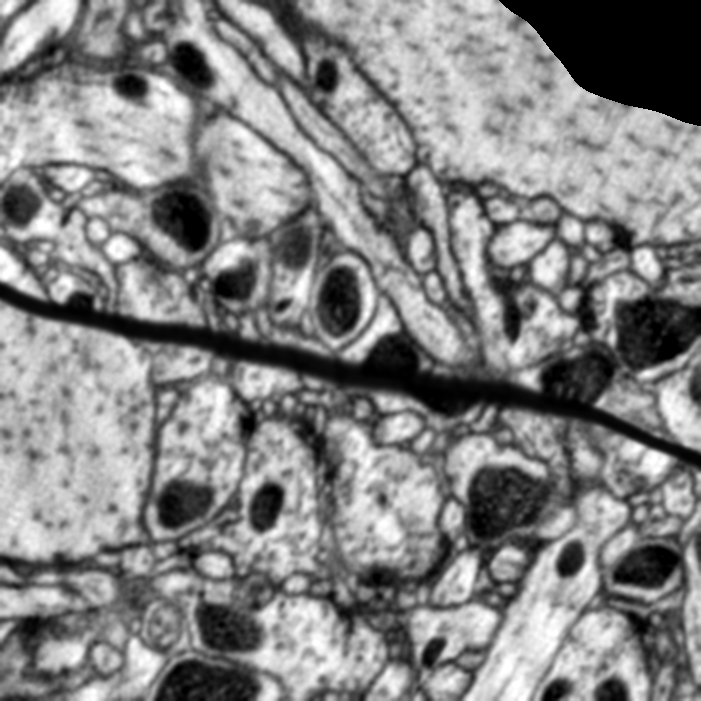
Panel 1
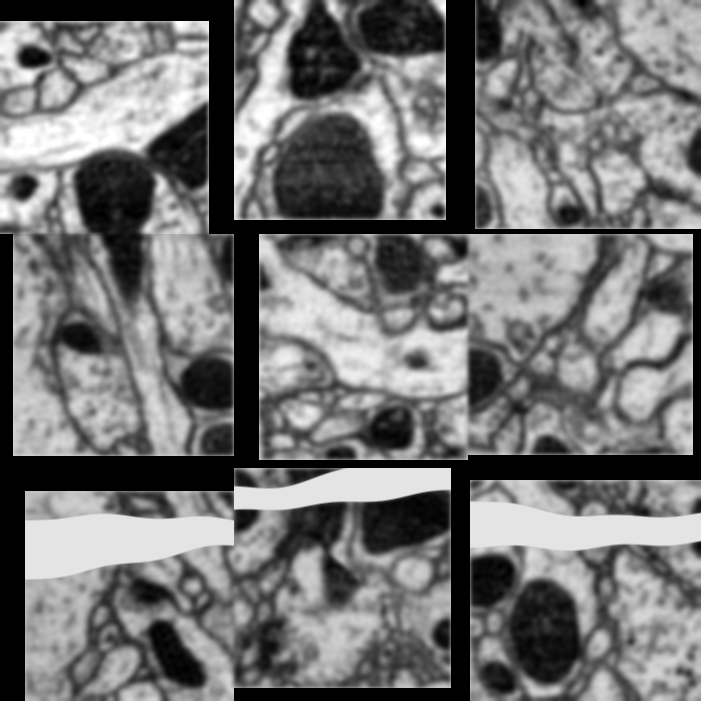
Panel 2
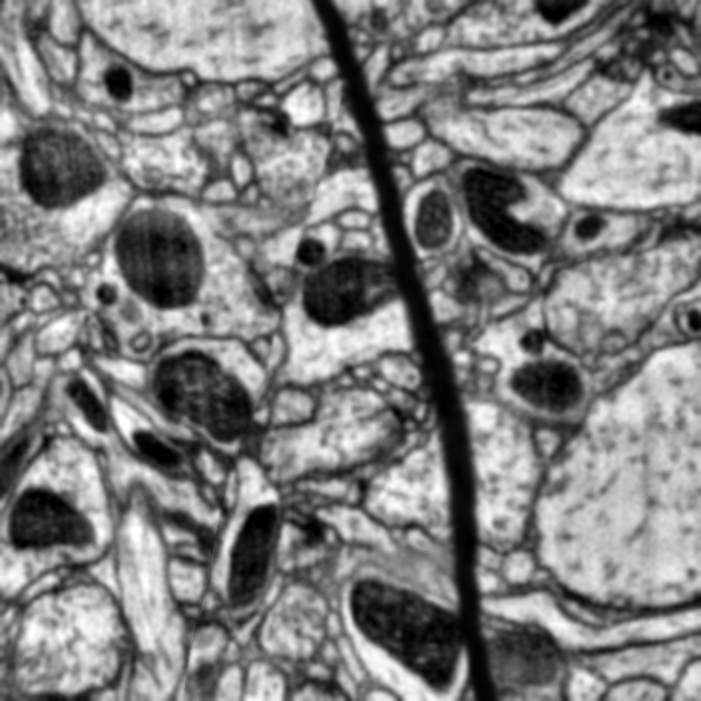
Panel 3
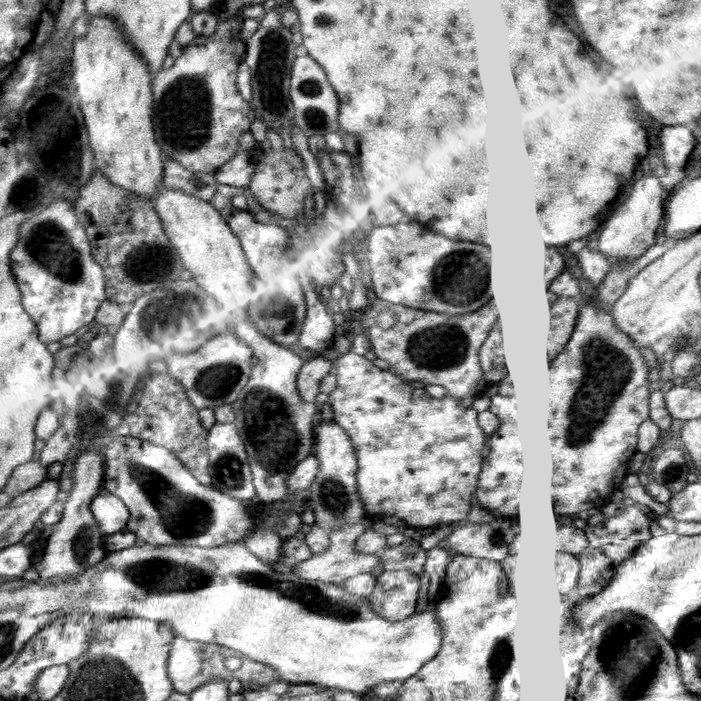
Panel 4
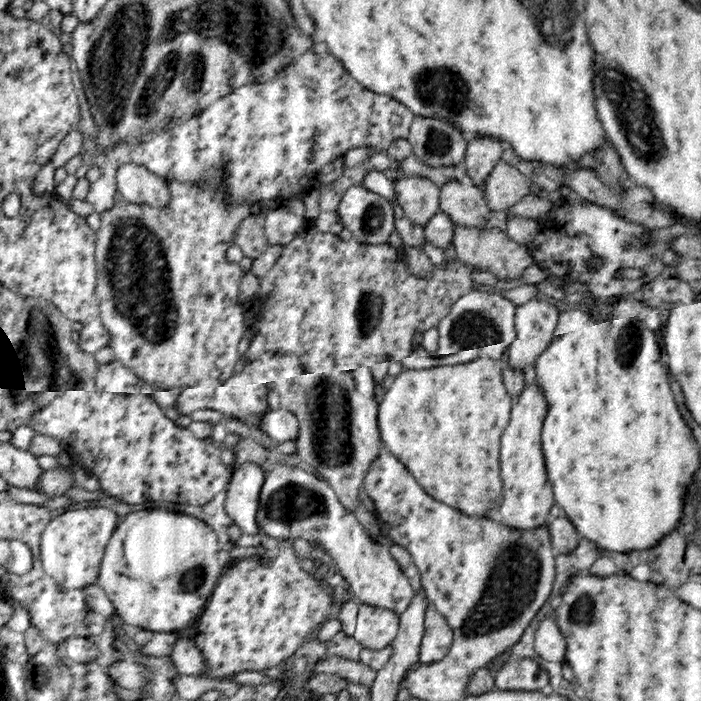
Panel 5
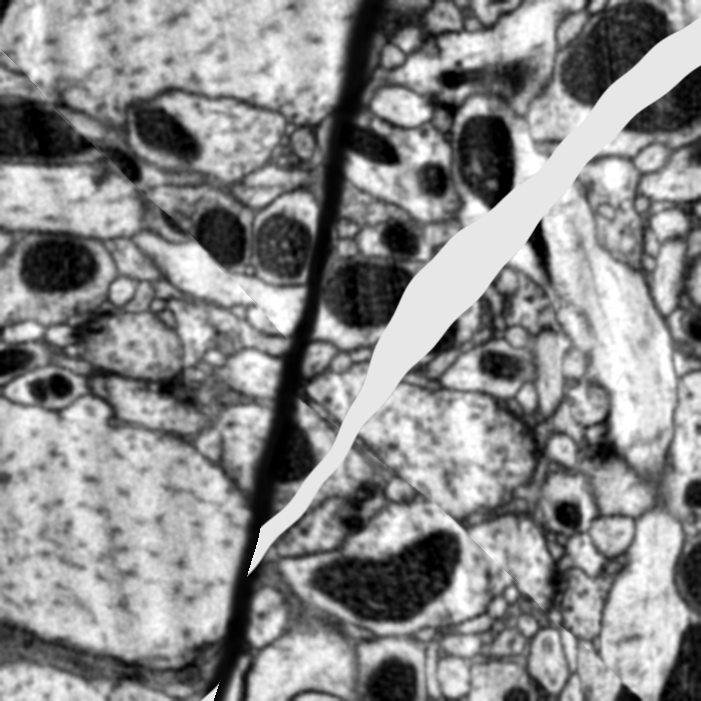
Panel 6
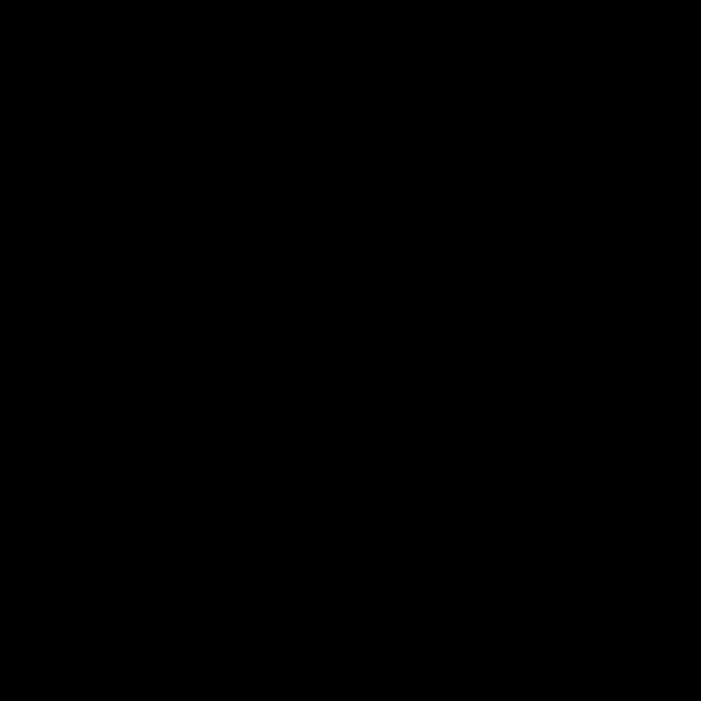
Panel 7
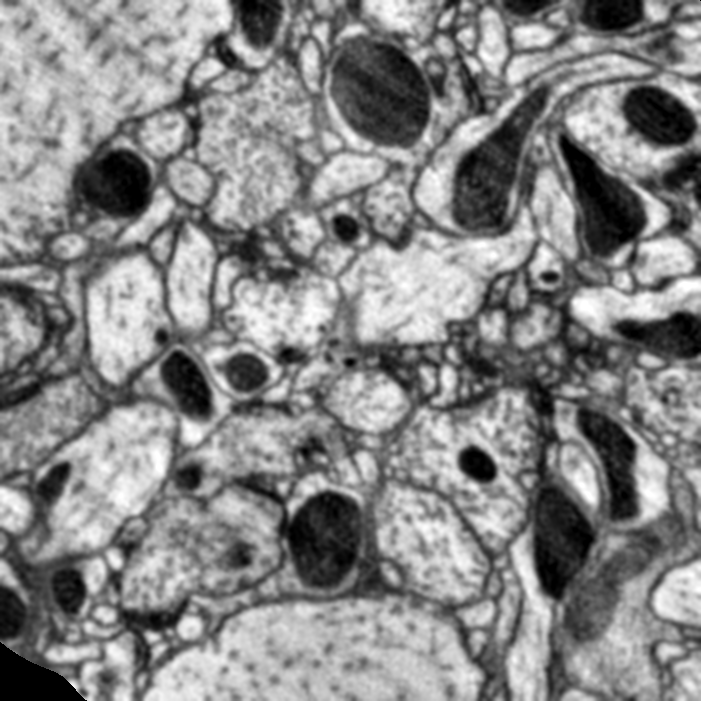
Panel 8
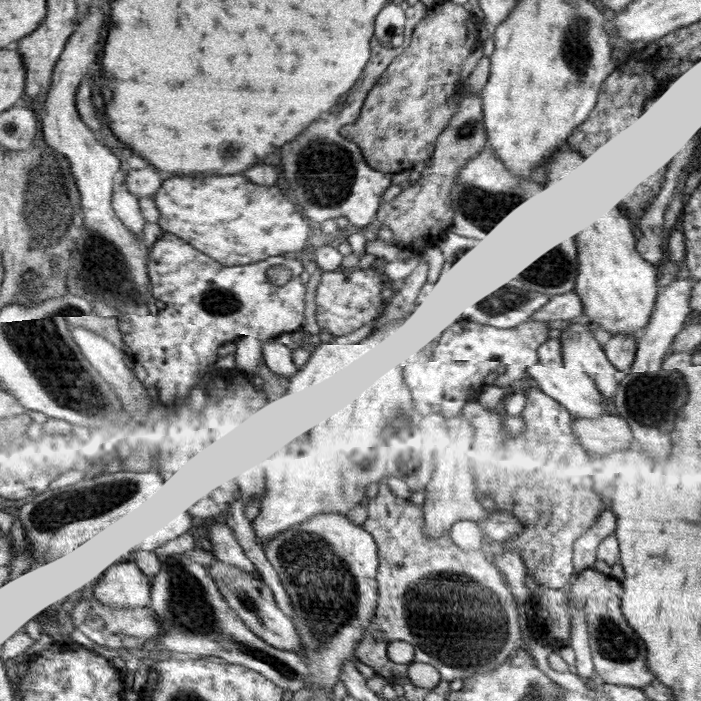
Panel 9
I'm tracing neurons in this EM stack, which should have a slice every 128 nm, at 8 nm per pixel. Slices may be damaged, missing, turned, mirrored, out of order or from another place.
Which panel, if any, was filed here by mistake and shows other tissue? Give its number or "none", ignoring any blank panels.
5

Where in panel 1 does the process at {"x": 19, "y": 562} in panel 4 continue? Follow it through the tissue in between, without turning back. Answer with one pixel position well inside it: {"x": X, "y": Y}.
{"x": 645, "y": 265}

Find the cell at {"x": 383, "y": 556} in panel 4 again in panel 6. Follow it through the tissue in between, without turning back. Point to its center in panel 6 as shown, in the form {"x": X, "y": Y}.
{"x": 564, "y": 421}

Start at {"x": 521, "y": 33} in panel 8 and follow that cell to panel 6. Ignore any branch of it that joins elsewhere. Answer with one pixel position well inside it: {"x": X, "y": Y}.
{"x": 670, "y": 224}

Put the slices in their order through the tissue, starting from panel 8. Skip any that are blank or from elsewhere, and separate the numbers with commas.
8, 9, 3, 1, 2, 6, 4

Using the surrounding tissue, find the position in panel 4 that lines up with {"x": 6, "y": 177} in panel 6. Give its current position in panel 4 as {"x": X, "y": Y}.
{"x": 93, "y": 104}

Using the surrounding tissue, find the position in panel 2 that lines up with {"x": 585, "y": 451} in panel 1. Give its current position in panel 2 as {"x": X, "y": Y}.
{"x": 318, "y": 316}

